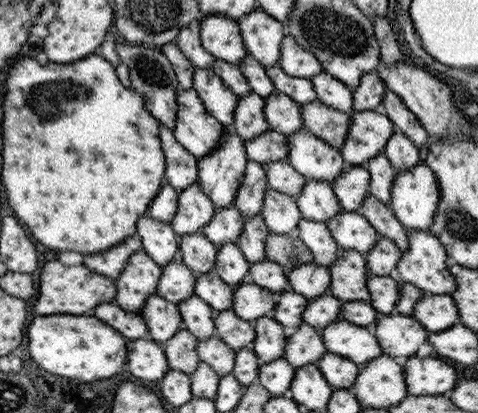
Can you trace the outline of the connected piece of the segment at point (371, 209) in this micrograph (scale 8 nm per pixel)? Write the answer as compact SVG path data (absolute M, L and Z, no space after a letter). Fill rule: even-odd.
M369 194L364 197L358 213L366 218L378 236L392 241L401 253L408 250L406 228L392 215L392 210L387 204L383 204L374 195Z

